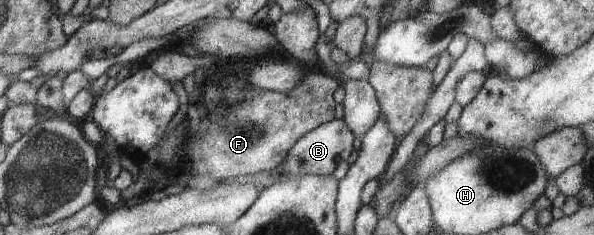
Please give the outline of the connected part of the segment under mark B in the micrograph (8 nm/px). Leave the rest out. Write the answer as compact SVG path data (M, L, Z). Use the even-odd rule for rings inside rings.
M333 118L331 121L319 124L295 140L295 143L287 150L285 157L276 165L279 176L277 182L284 182L289 178L298 178L307 174L314 176L331 174L340 161L346 161L349 157L349 153L353 149L353 139L355 136L343 120Z

